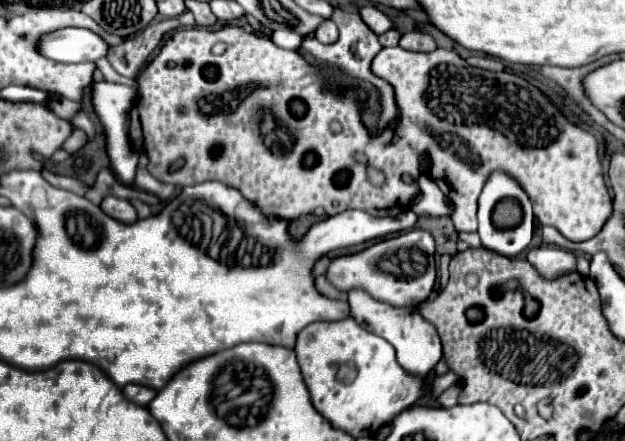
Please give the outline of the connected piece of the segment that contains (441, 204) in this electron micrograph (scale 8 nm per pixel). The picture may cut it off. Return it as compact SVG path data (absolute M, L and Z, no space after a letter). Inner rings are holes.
M426 175L420 177L420 189L422 189L422 199L420 199L420 203L416 203L412 207L412 211L418 217L452 215L454 205L450 205L450 201L446 201L446 195L438 189L438 185L430 177L426 177Z

